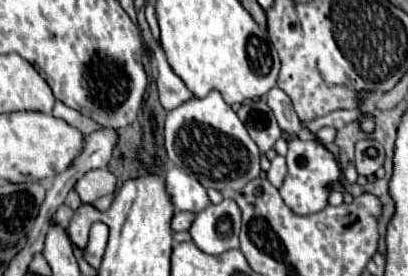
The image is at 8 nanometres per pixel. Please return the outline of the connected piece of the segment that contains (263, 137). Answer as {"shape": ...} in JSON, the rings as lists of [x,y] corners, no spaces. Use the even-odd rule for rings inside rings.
{"shape":[[[251,100],[245,102],[239,110],[237,116],[245,124],[249,136],[253,142],[259,146],[261,152],[267,152],[273,148],[273,144],[281,138],[281,130],[277,126],[277,120],[273,112],[269,110],[267,102],[263,100]]]}

